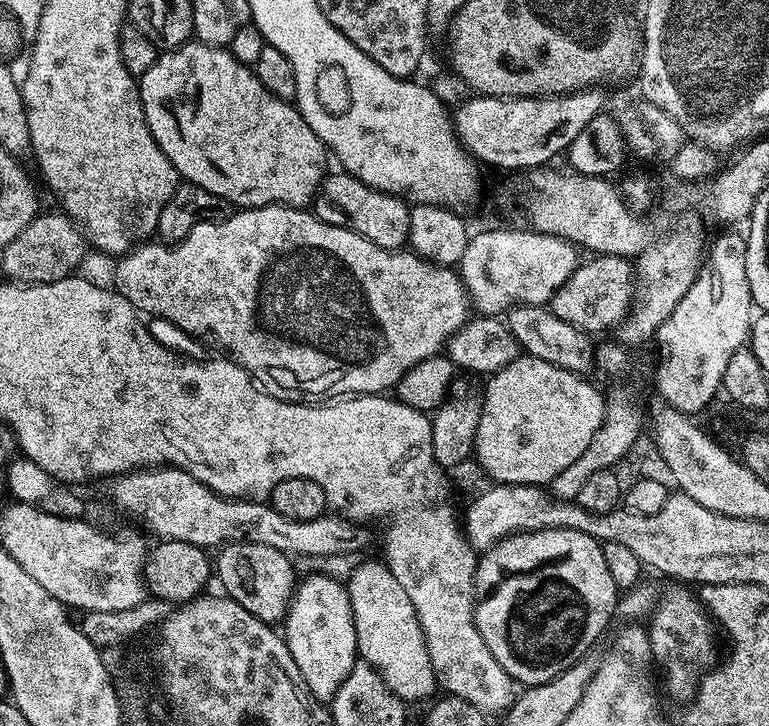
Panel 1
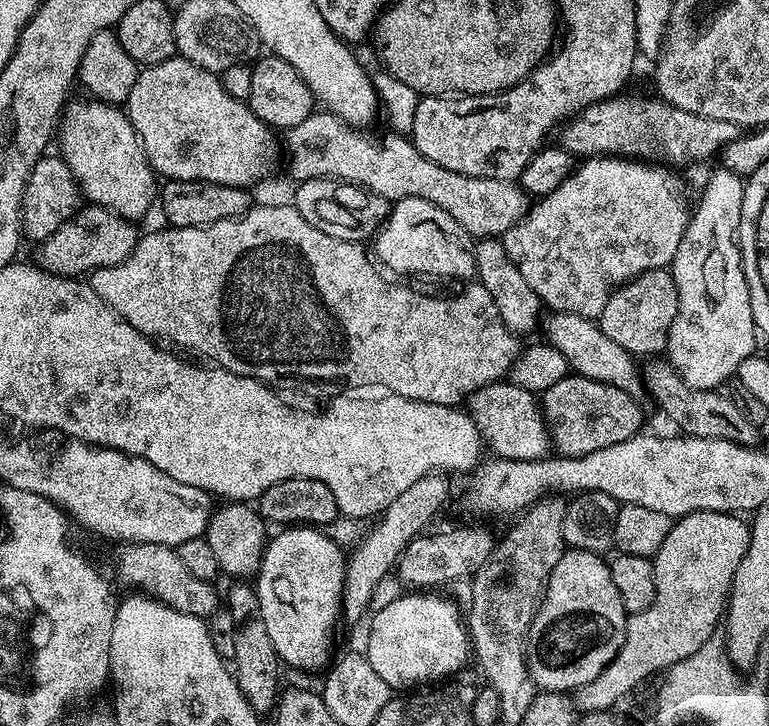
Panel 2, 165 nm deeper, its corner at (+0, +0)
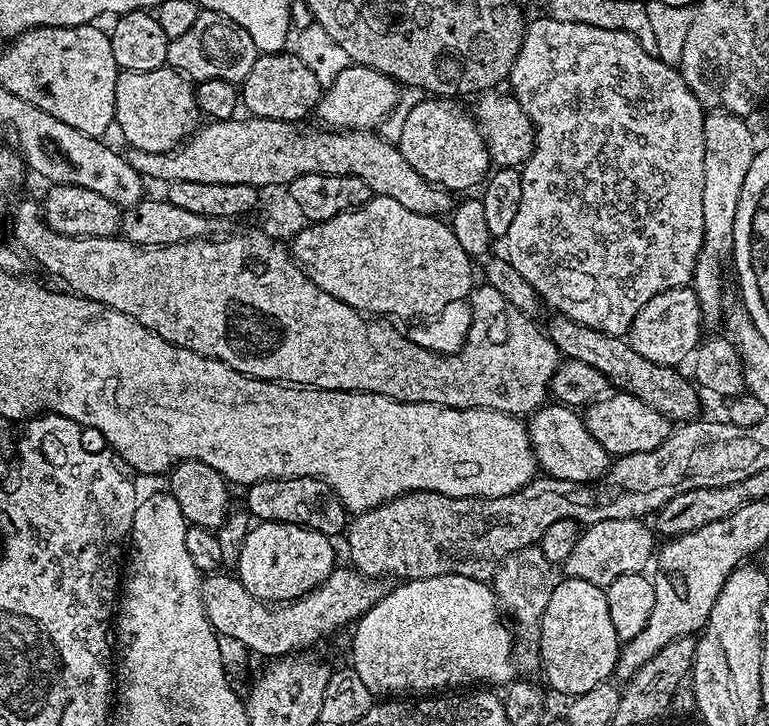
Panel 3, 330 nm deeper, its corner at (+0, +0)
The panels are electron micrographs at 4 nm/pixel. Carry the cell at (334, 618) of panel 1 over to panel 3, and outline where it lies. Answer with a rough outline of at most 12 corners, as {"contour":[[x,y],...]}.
{"contour":[[256,522],[234,572],[260,600],[296,600],[337,567],[333,541]]}

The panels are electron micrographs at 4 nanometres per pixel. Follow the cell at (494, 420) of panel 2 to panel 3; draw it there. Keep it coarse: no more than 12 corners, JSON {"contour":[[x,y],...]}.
{"contour":[[545,403],[527,421],[541,473],[593,484],[613,457],[583,415]]}

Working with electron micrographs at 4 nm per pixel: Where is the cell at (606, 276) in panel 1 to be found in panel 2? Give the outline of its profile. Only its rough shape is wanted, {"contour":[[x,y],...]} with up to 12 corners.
{"contour":[[659,268],[620,285],[598,323],[634,358],[668,347],[678,290]]}

